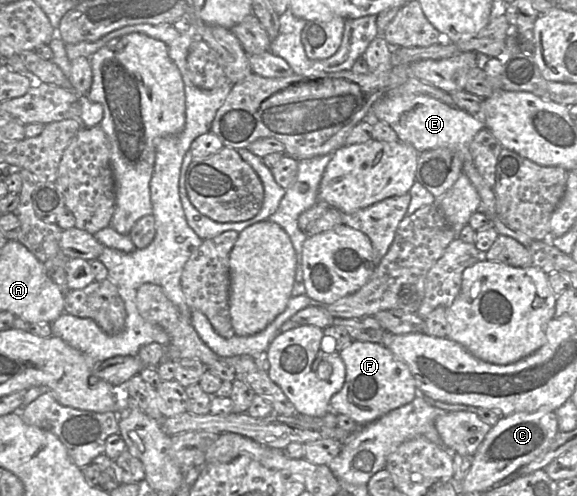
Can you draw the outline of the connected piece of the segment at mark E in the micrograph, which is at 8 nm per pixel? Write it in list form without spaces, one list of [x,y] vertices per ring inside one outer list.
[[[424,95],[382,97],[372,106],[371,112],[373,121],[377,119],[387,123],[396,132],[400,141],[408,143],[418,153],[437,148],[452,148],[460,152],[463,173],[469,178],[481,198],[479,211],[482,211],[489,218],[497,217],[494,190],[478,172],[470,152],[472,140],[484,128],[481,119],[477,119],[455,106]]]

